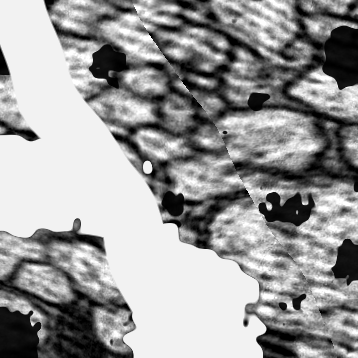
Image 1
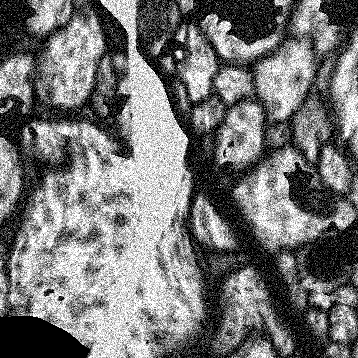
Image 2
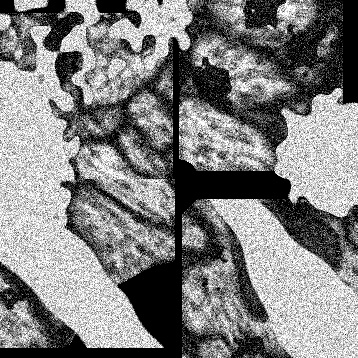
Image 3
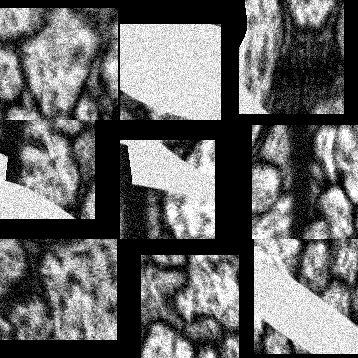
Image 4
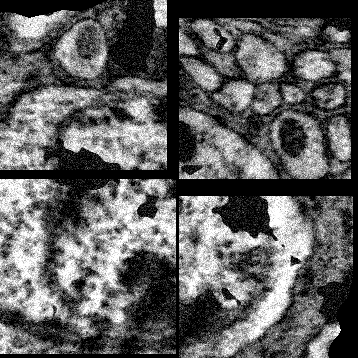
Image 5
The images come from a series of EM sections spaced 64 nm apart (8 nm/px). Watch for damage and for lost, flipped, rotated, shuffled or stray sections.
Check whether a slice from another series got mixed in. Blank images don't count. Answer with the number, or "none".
5

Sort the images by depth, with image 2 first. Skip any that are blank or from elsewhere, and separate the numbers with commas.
2, 3, 1, 4

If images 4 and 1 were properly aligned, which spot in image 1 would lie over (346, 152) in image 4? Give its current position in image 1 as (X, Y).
(103, 109)

